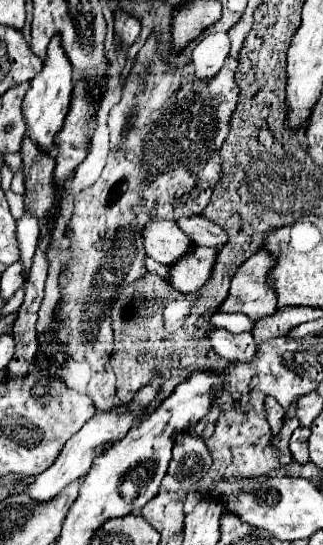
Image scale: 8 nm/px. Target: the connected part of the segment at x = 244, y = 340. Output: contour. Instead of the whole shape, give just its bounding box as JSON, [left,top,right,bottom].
[208,327,256,361]

